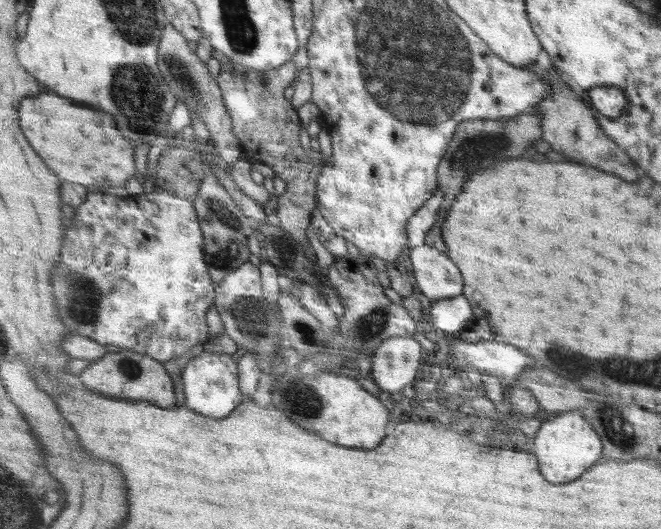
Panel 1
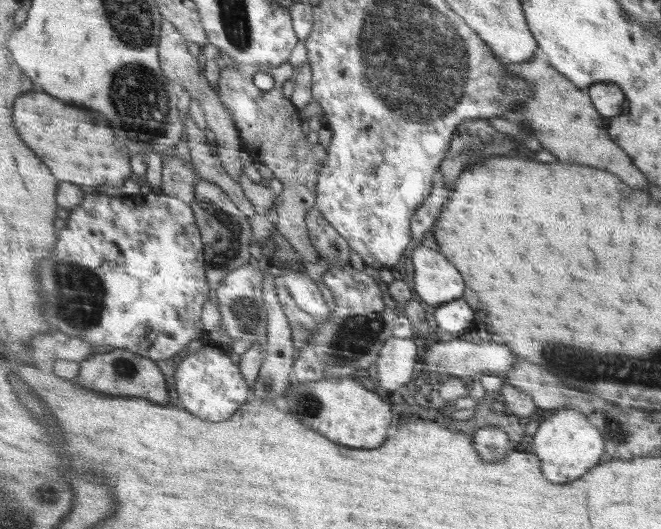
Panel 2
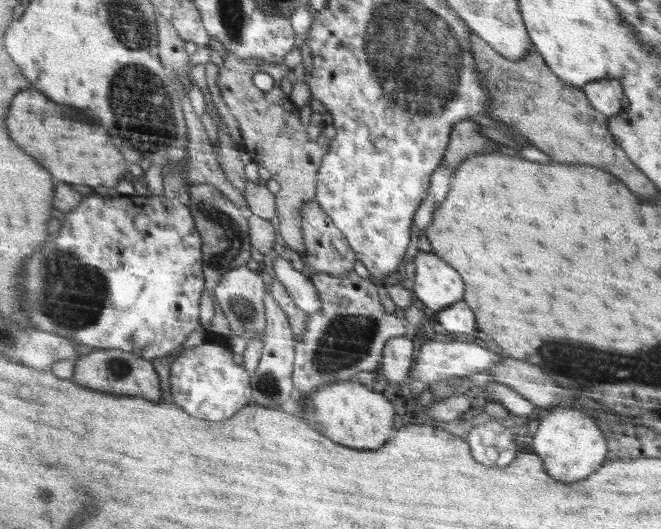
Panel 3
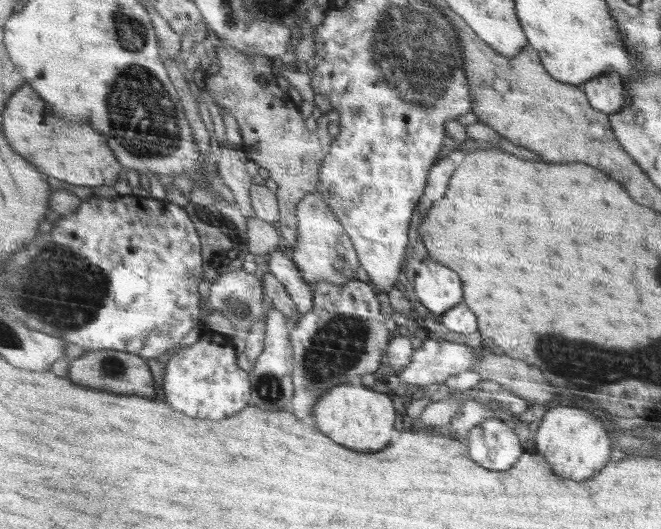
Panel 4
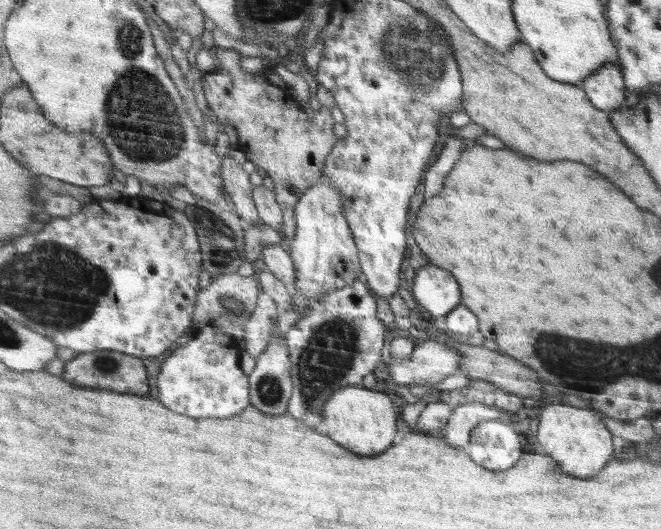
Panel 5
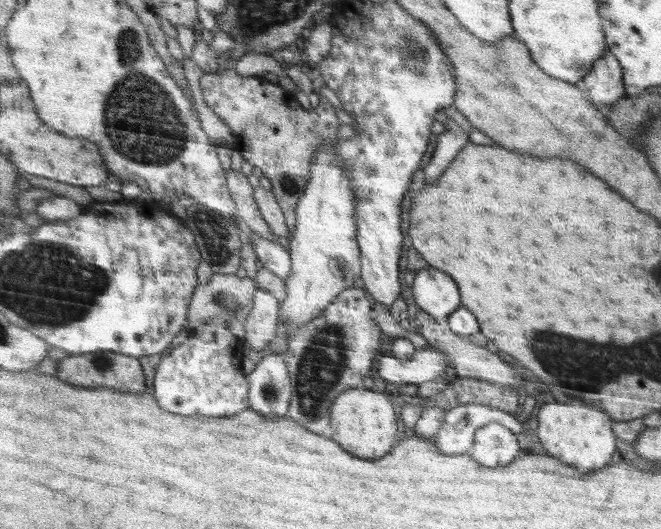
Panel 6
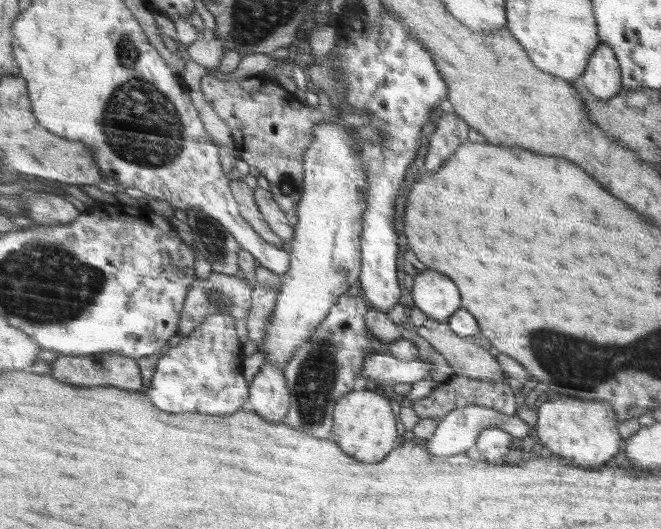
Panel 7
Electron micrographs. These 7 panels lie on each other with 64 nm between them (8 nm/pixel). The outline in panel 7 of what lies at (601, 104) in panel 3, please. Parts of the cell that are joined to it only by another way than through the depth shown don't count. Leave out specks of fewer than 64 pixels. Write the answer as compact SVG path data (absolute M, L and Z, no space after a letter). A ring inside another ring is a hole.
M602 42L602 48L590 56L590 68L586 67L586 76L580 75L574 84L576 89L590 92L600 100L610 100L624 90L620 62L611 45Z

